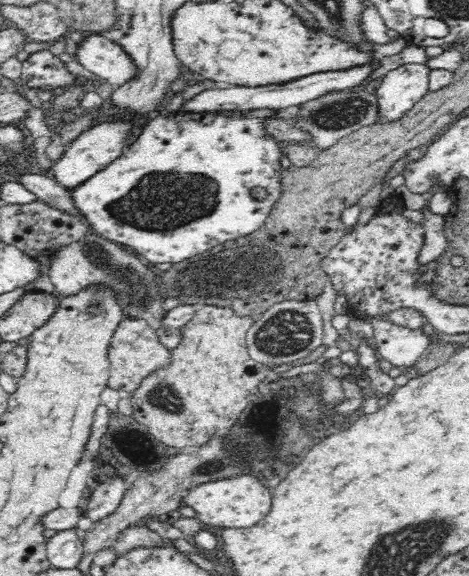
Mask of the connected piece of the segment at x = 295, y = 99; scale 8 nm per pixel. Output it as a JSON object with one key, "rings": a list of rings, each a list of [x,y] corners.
{"rings":[[[378,64],[370,65],[370,67],[367,68],[348,69],[347,72],[316,73],[316,75],[304,77],[300,80],[294,80],[288,84],[265,85],[255,88],[232,86],[228,89],[205,89],[202,87],[202,91],[199,94],[196,94],[193,98],[185,100],[178,111],[234,112],[250,109],[286,109],[286,107],[290,107],[290,105],[299,106],[307,101],[318,99],[320,96],[356,87],[356,85],[360,85],[364,79],[368,79],[376,67],[378,67]]]}

